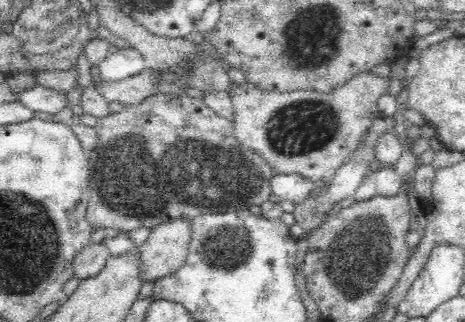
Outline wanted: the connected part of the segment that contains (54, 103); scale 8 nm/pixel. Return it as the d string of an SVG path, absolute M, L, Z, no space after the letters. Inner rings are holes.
M39 85L23 89L16 96L16 99L19 103L32 109L34 112L44 111L52 116L59 113L61 109L65 109L67 103L69 103L66 93Z

